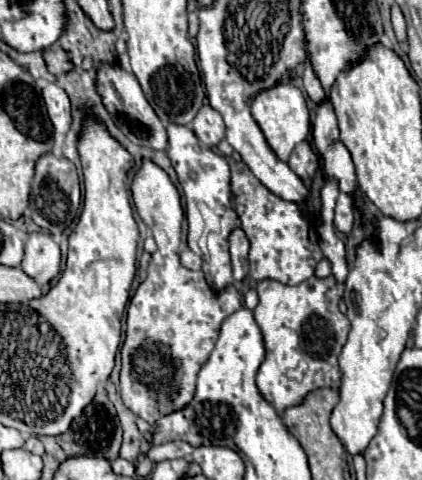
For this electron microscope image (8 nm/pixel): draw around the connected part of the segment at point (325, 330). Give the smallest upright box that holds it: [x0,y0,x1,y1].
[254,277,350,415]

